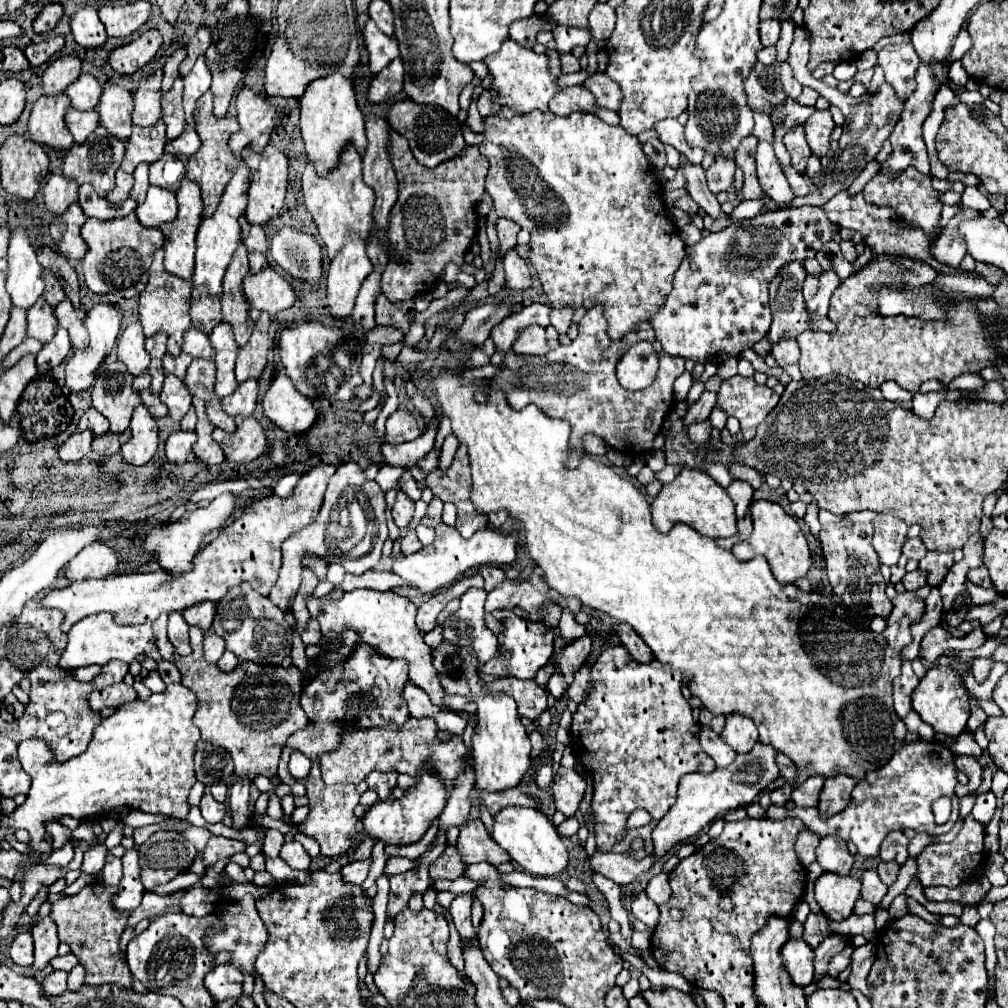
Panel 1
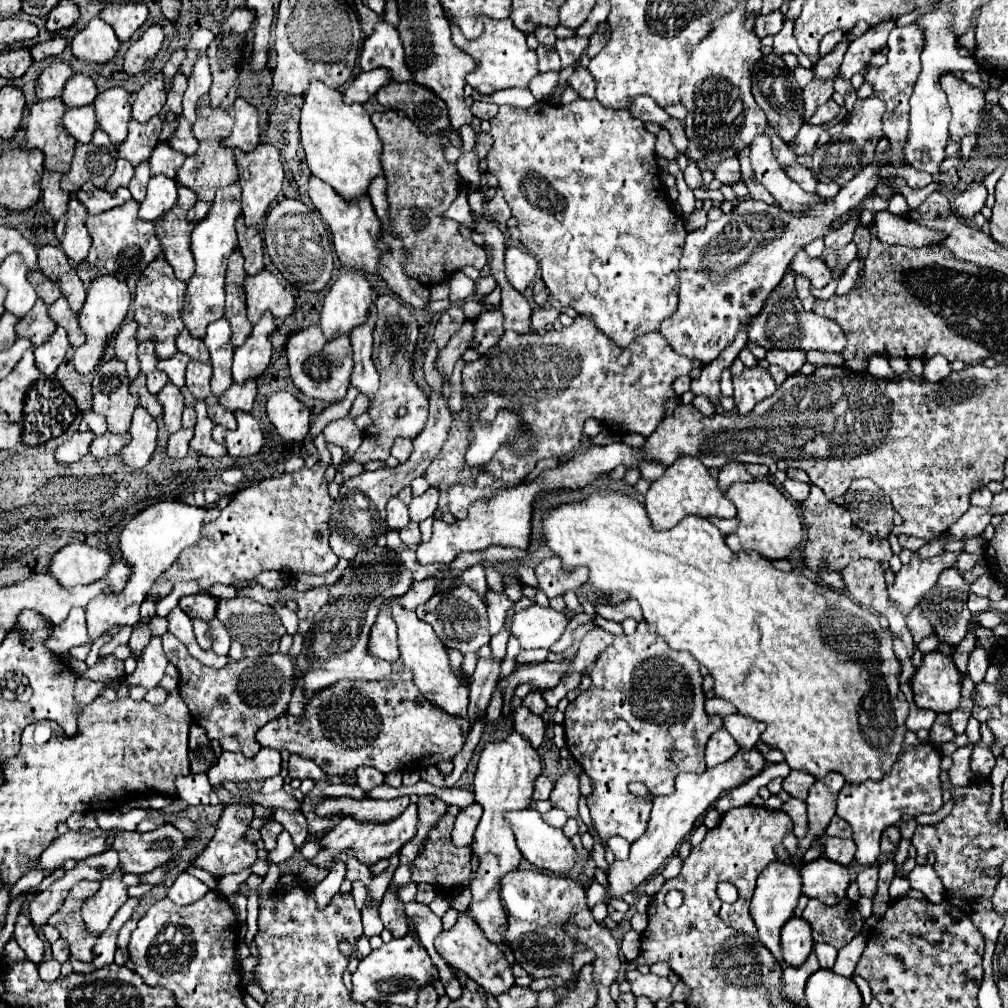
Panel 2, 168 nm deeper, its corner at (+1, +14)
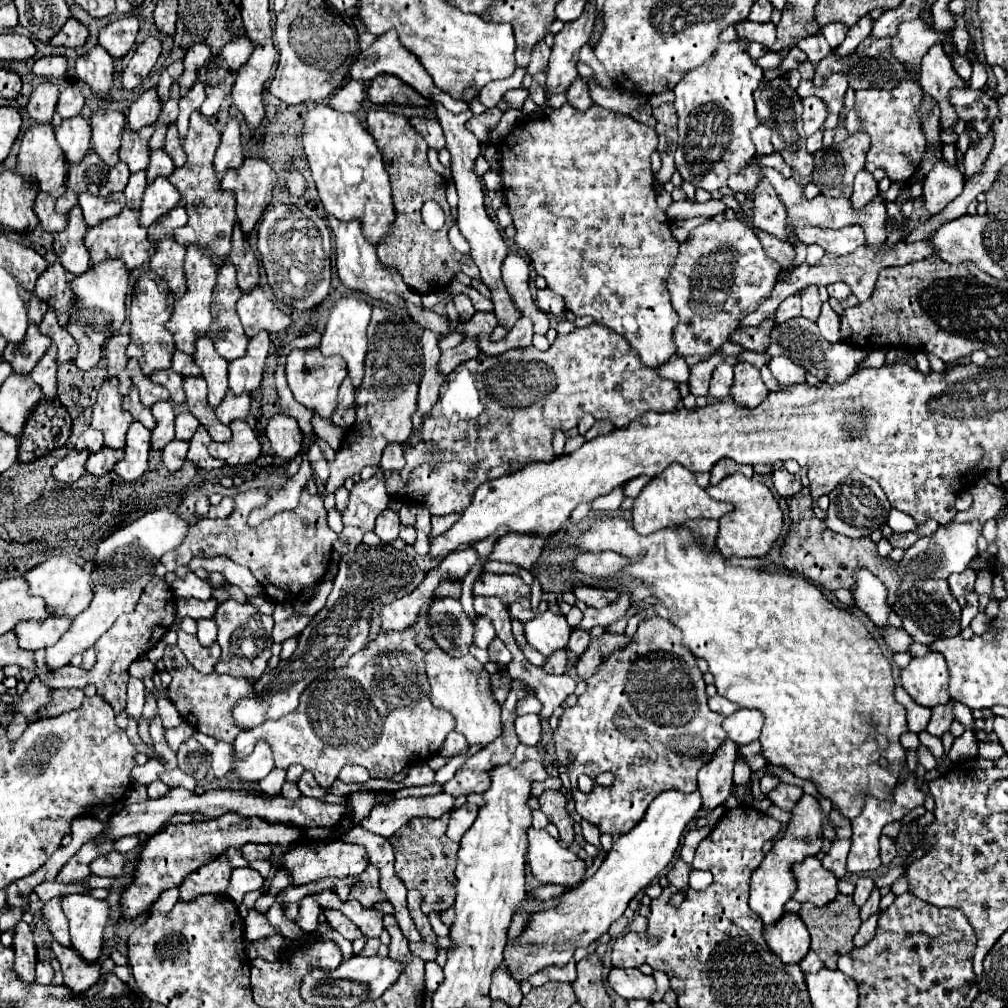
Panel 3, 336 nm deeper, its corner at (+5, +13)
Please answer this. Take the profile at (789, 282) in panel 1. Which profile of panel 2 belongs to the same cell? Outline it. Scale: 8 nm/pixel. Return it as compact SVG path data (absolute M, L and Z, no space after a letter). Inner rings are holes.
M780 284L770 298L766 300L766 306L762 314L754 320L754 324L748 330L748 336L752 342L762 346L764 350L772 348L802 348L802 350L820 350L820 352L842 352L844 348L844 334L840 326L834 320L828 320L824 316L818 316L814 312L804 312L798 300L788 300L796 298L796 294L788 294L786 284Z

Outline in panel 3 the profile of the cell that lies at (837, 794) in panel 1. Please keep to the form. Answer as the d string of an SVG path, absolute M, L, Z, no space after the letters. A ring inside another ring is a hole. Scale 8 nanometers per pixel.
M802 795L798 805L792 809L792 819L788 829L780 841L774 843L772 851L764 857L756 873L750 879L750 909L764 921L764 925L774 925L784 915L784 905L796 893L796 877L792 873L792 865L804 861L810 855L816 855L822 847L822 825L824 813L820 807L820 799L814 795Z

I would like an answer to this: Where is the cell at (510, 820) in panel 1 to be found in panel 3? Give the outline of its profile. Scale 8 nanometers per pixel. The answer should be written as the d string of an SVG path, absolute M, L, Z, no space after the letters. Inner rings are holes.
M528 829L528 865L532 875L542 883L578 885L584 877L584 861L562 847L546 829Z

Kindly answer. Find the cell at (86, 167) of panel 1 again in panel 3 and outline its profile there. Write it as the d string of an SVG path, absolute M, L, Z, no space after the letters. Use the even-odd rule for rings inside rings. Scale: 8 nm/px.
M90 149L80 163L72 163L68 167L66 193L56 199L56 211L68 213L78 203L78 193L88 191L92 195L98 193L100 185L108 179L108 165Z

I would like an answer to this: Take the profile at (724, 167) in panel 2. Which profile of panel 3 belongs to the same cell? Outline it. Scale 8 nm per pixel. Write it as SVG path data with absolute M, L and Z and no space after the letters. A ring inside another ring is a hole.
M752 165L740 169L740 173L730 175L728 177L728 187L732 191L740 191L740 193L750 193L760 181L760 173L756 173L756 169L752 169Z

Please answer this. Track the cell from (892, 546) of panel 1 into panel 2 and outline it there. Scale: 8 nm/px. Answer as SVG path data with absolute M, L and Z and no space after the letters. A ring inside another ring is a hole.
M866 478L854 480L848 492L844 494L844 508L848 508L852 522L858 528L888 538L894 526L892 524L894 508L884 490L872 484L872 480Z

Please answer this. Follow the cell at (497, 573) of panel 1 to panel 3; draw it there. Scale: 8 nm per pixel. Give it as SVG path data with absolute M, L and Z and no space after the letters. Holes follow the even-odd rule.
M482 573L474 583L474 595L494 595L510 605L518 597L528 597L530 587L520 579L520 575Z

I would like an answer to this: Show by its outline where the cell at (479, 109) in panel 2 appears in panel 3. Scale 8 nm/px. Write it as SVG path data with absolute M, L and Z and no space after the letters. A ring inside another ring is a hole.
M494 107L494 109L488 109L488 111L480 113L480 115L472 115L472 117L468 119L466 127L468 127L468 131L472 131L480 141L486 141L486 139L490 139L490 131L496 127L496 123L500 121L500 117L502 117L502 111L500 111L498 107Z

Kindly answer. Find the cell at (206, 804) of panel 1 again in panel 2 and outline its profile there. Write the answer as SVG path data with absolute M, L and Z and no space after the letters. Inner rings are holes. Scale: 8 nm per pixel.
M188 774L176 778L176 792L190 806L198 806L198 804L210 804L212 786L206 774Z

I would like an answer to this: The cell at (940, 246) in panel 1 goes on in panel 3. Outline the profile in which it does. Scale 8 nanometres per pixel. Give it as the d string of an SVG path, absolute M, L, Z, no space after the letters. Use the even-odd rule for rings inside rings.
M992 131L988 135L980 135L980 143L978 145L970 145L968 151L964 153L964 173L966 173L966 181L970 181L970 177L982 169L986 157L990 153L992 141L994 141Z

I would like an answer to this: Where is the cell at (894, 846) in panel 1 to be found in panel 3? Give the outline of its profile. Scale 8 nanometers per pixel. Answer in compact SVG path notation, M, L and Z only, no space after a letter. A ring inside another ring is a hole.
M880 837L880 859L884 865L888 865L896 855L896 845L894 845L894 839L892 837Z

